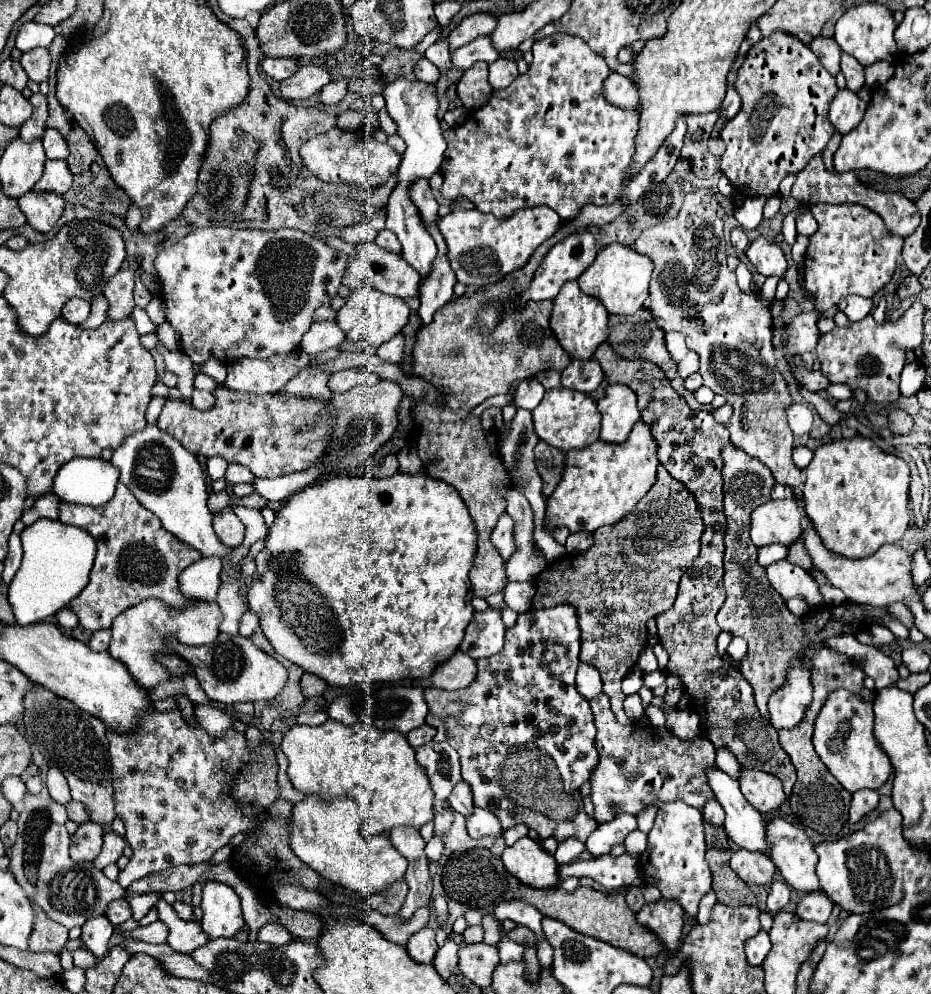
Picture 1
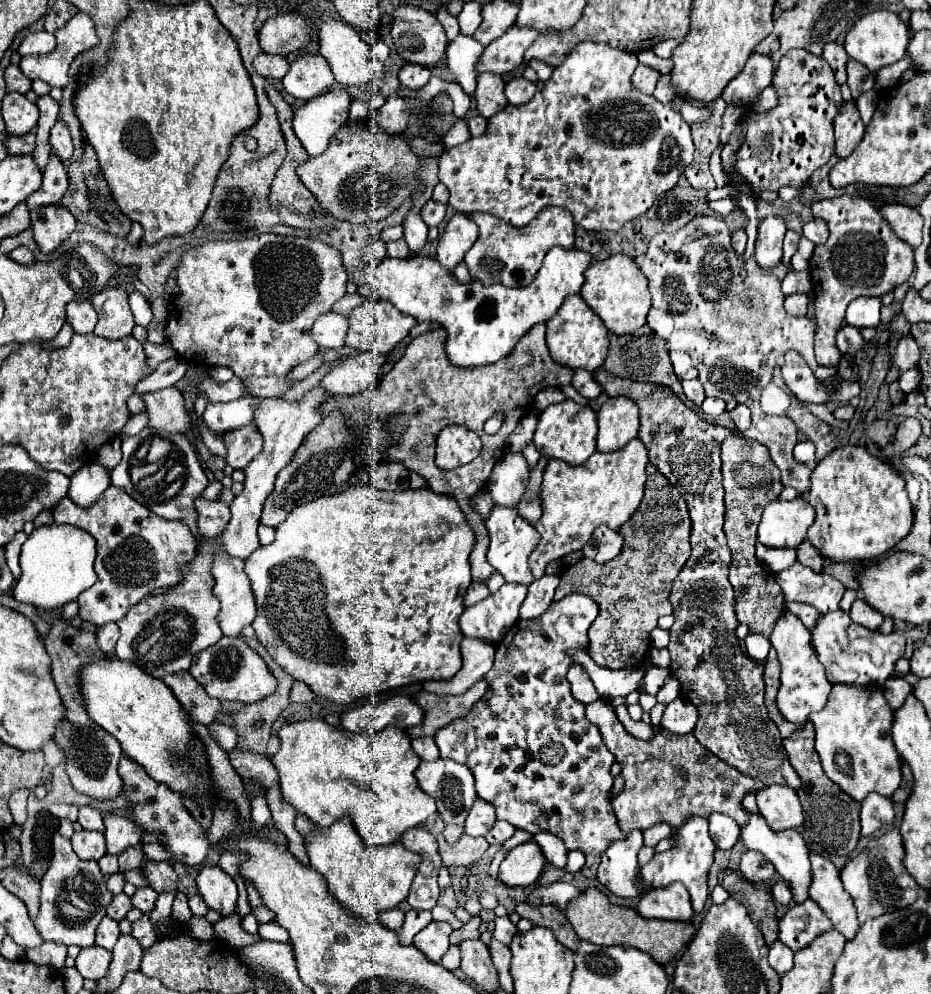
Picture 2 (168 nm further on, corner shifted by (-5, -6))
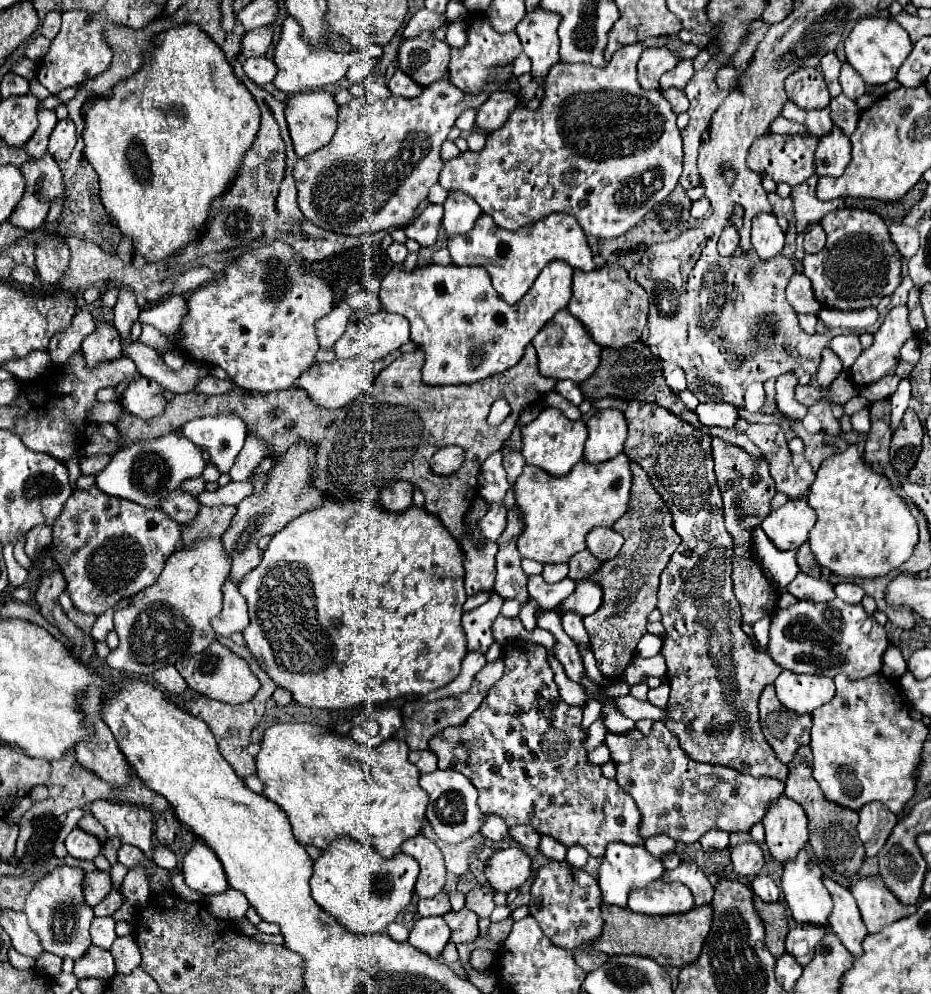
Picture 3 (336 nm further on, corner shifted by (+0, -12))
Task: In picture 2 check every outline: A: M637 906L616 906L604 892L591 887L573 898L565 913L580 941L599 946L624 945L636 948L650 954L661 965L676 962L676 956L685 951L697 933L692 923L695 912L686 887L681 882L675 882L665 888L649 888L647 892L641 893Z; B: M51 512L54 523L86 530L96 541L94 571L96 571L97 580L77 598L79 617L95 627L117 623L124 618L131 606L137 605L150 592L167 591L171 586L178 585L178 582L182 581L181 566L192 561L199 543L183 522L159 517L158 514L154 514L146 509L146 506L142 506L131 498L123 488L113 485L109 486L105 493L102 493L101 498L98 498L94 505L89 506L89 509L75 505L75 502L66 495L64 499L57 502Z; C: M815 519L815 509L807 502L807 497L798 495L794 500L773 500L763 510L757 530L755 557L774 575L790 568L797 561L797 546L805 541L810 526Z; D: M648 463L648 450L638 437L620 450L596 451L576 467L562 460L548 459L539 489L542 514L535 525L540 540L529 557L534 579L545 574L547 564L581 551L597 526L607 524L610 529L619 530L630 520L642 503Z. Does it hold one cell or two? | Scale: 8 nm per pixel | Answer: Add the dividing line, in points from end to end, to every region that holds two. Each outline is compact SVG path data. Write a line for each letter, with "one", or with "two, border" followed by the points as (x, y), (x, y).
A: two, border (634, 909), (644, 917), (691, 922)
B: one
C: two, border (757, 541), (759, 540), (764, 545), (770, 547), (793, 547), (796, 549)
D: one

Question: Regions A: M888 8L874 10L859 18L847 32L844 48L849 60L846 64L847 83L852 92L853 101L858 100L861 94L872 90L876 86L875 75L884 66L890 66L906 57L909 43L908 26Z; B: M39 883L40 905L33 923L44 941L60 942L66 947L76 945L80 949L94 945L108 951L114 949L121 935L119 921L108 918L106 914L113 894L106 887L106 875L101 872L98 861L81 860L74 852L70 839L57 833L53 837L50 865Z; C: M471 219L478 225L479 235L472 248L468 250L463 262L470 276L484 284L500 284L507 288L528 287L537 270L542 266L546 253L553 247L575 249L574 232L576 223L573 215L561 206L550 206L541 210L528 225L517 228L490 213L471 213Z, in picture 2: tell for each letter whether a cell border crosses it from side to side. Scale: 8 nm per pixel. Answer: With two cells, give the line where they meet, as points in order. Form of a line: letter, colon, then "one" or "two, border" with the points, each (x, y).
A: two, border (849, 59), (852, 58), (860, 61), (874, 75)
B: two, border (106, 914), (95, 927), (95, 944)
C: one

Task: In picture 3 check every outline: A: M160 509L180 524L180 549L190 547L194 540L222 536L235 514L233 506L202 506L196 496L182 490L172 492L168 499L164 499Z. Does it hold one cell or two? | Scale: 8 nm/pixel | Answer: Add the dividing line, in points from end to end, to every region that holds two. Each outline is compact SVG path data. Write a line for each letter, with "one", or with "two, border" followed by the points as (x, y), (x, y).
A: two, border (202, 506), (190, 524), (180, 525)

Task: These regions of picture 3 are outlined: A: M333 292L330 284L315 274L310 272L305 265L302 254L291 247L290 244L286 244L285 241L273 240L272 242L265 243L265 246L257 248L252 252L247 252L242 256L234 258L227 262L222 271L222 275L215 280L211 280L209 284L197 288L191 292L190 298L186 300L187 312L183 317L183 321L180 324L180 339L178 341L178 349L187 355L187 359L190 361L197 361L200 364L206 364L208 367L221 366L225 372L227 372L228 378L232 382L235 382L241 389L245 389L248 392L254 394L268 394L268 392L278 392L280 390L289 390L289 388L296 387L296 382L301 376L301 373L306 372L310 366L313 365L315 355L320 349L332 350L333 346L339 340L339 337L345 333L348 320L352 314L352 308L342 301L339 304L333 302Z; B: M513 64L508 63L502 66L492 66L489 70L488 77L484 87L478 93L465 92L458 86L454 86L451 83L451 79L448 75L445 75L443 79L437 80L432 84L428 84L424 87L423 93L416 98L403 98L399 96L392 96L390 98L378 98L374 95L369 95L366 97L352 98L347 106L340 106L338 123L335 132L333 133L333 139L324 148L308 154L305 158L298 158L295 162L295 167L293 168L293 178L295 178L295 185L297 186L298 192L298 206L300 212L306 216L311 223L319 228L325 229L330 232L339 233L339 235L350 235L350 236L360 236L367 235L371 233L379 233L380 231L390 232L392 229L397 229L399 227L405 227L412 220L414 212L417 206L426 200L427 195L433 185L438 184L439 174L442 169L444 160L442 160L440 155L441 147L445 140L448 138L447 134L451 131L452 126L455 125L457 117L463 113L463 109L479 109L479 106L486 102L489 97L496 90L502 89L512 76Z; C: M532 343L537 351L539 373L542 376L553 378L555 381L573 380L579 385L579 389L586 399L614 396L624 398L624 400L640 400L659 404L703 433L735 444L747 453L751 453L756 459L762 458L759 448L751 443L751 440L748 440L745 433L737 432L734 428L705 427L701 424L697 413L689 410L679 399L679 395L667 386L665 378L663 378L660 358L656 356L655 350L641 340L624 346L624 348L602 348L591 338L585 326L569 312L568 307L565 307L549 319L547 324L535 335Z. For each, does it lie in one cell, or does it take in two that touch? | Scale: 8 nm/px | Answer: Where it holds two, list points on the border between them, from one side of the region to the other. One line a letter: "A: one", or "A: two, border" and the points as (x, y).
A: two, border (335, 306), (321, 316), (313, 325), (320, 348)
B: one
C: two, border (602, 348), (598, 365), (589, 377), (578, 384)

